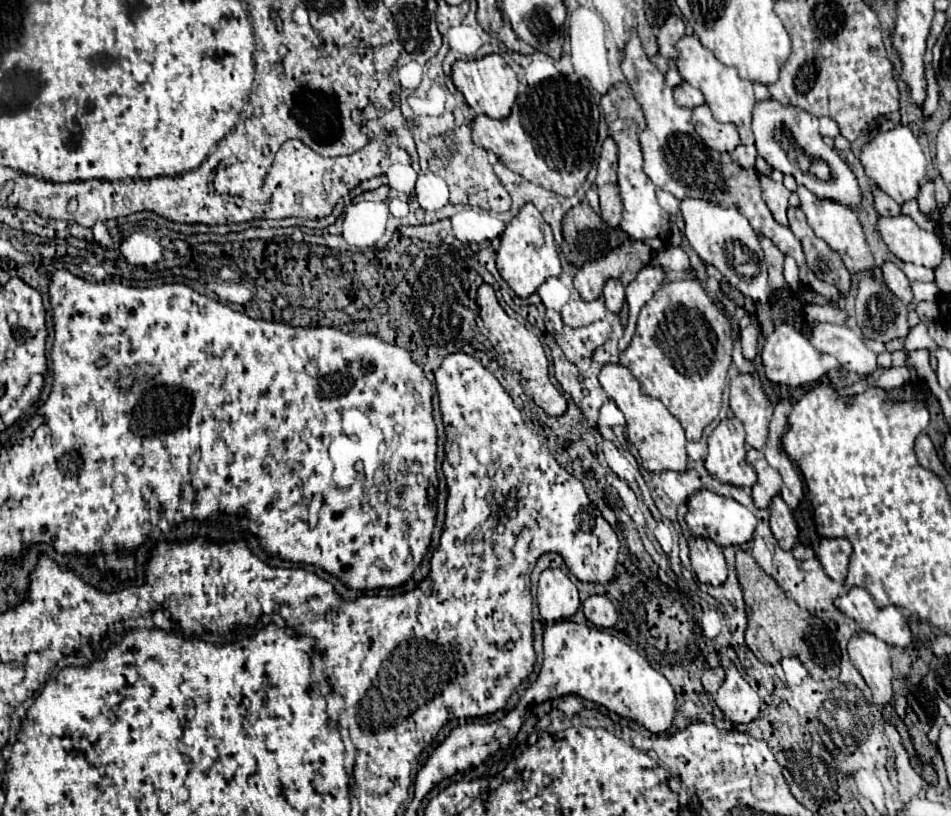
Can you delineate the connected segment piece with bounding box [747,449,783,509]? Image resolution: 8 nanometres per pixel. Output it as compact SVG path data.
M749 449L747 451L747 461L753 465L753 469L757 471L759 479L757 483L753 485L753 501L755 501L755 507L759 509L767 509L771 499L775 495L779 495L781 491L781 475L777 475L777 469L769 467L769 463L765 463L765 455L763 451L757 451L757 449Z

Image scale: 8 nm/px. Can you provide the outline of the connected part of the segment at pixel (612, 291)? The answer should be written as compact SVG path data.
M609 279L605 283L605 289L603 289L603 297L605 297L605 305L611 313L619 313L623 309L623 303L625 303L625 289L619 281L615 279Z

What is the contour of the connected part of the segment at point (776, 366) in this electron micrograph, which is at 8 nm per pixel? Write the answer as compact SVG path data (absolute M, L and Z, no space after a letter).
M779 325L773 335L767 337L765 347L763 347L763 373L769 381L773 383L783 383L791 387L803 387L807 383L817 381L819 377L827 375L829 371L839 371L841 363L827 353L817 351L809 339L805 339L799 331L795 331L791 325Z

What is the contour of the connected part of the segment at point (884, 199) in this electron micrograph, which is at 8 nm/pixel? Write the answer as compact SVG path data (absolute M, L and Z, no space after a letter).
M875 189L875 209L877 209L877 213L881 217L897 217L897 215L901 215L901 205L895 203L881 189Z

